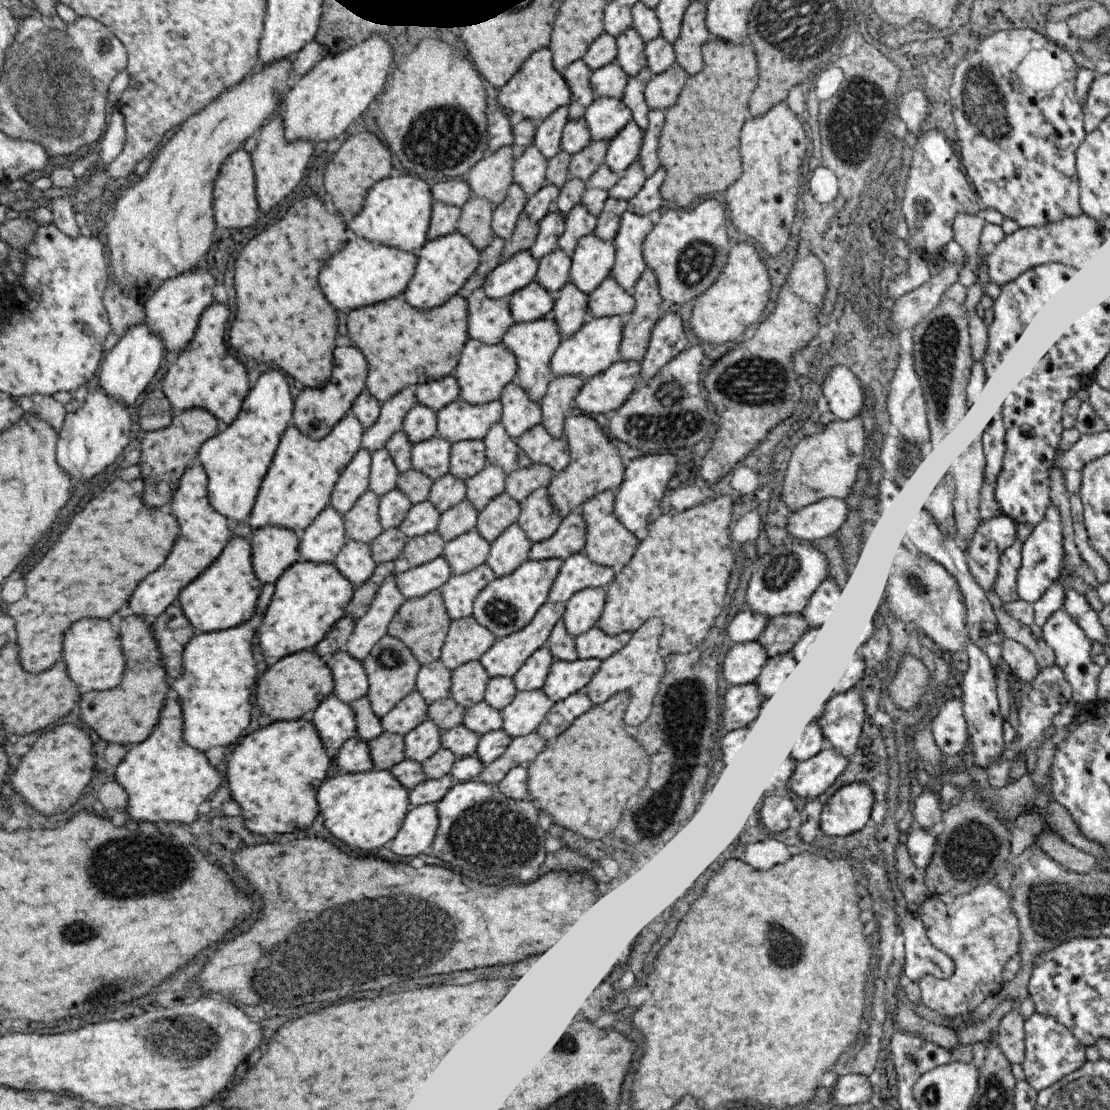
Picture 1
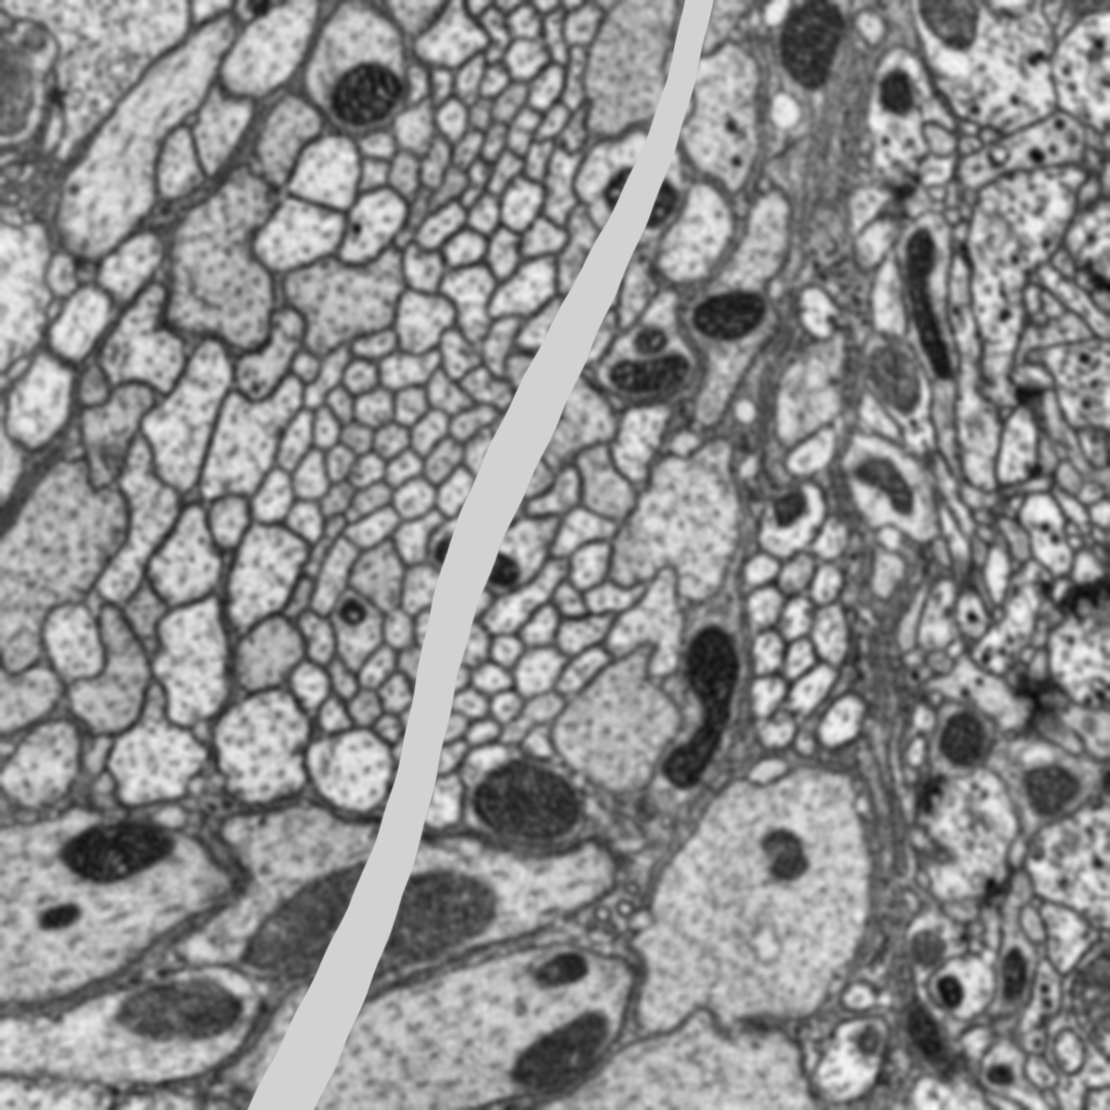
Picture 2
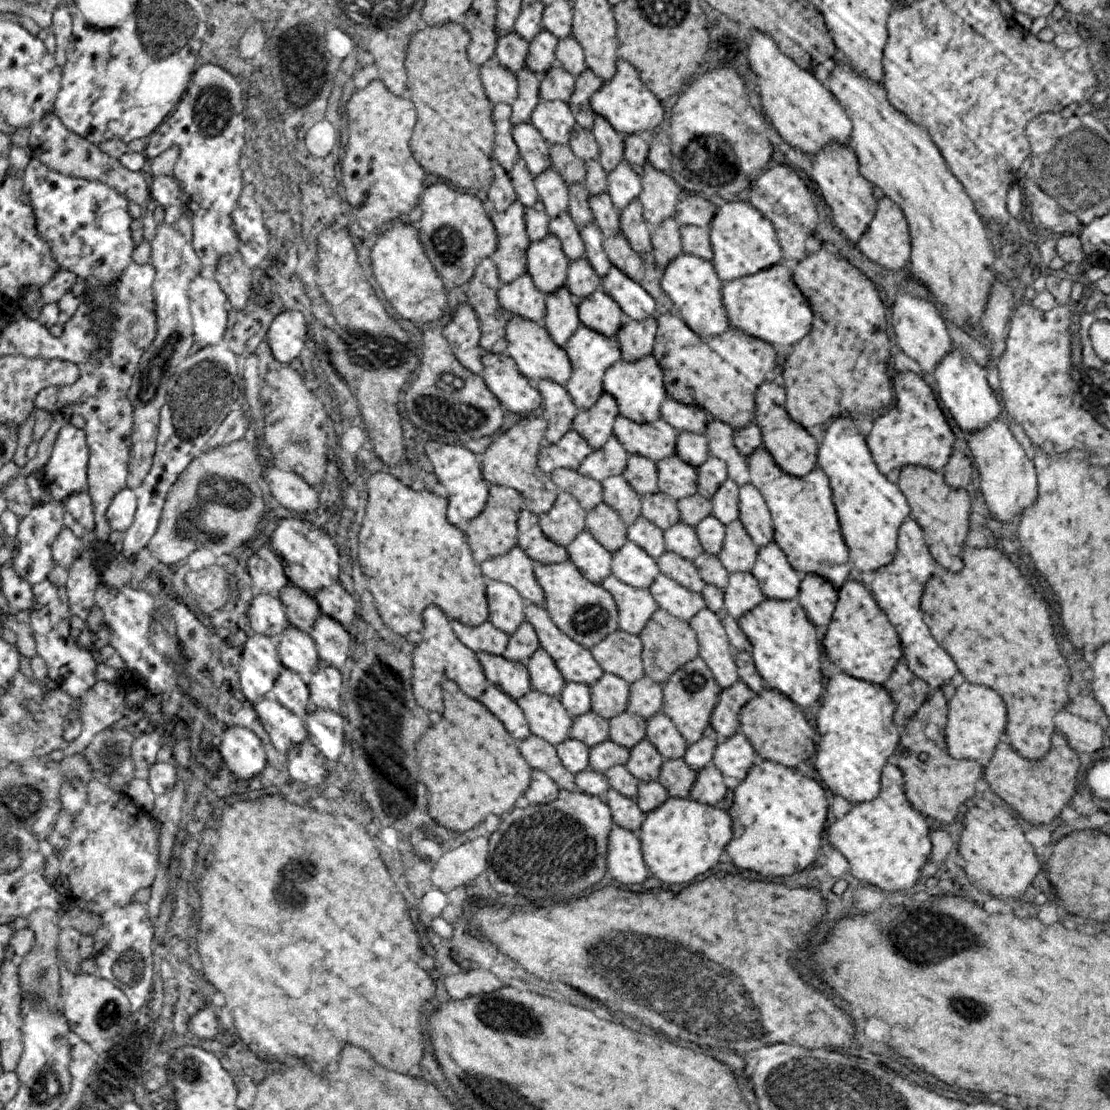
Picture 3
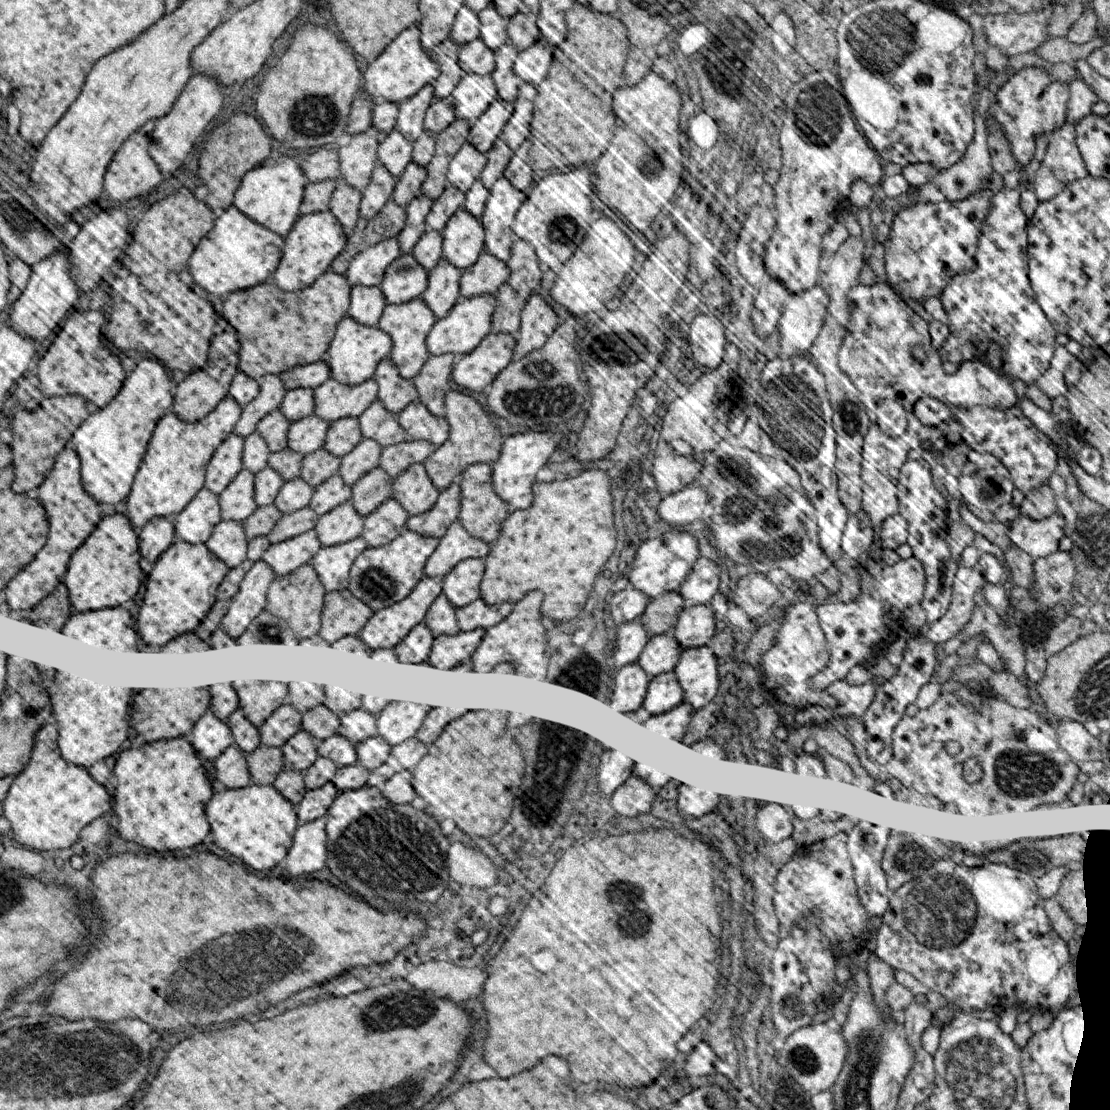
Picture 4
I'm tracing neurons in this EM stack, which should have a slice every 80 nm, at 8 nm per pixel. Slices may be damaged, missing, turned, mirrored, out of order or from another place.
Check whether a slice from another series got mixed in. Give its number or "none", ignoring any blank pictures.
none

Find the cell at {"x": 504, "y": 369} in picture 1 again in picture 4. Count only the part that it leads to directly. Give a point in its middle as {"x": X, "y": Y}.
{"x": 354, "y": 350}

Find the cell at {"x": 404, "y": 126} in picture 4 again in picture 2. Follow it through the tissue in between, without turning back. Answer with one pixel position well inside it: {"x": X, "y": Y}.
{"x": 466, "y": 80}

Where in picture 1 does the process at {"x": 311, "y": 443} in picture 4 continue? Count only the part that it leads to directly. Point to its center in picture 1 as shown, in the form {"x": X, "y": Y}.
{"x": 432, "y": 458}

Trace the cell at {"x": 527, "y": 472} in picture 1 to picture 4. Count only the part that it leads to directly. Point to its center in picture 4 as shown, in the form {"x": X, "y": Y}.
{"x": 393, "y": 459}

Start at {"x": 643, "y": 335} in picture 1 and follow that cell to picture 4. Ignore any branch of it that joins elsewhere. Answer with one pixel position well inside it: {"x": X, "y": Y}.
{"x": 524, "y": 275}

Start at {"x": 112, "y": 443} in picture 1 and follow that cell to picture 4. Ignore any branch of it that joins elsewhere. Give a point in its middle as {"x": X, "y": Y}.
{"x": 8, "y": 355}

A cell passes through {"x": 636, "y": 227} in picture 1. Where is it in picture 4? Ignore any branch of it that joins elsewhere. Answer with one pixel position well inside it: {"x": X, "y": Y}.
{"x": 502, "y": 202}

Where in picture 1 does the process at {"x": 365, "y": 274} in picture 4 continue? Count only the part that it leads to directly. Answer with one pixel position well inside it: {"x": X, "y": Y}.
{"x": 512, "y": 275}

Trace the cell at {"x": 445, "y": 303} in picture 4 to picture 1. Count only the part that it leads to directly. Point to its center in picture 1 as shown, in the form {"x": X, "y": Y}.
{"x": 570, "y": 309}

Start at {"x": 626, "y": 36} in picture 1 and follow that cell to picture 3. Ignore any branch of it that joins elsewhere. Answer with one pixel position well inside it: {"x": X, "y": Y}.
{"x": 541, "y": 57}

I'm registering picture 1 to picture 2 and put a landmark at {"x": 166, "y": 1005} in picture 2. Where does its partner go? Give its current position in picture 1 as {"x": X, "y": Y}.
{"x": 161, "y": 1033}

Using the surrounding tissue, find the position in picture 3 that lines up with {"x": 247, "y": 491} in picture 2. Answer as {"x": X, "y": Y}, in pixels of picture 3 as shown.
{"x": 796, "y": 564}

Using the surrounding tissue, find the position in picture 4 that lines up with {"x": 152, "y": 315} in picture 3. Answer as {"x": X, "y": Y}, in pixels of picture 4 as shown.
{"x": 852, "y": 340}

